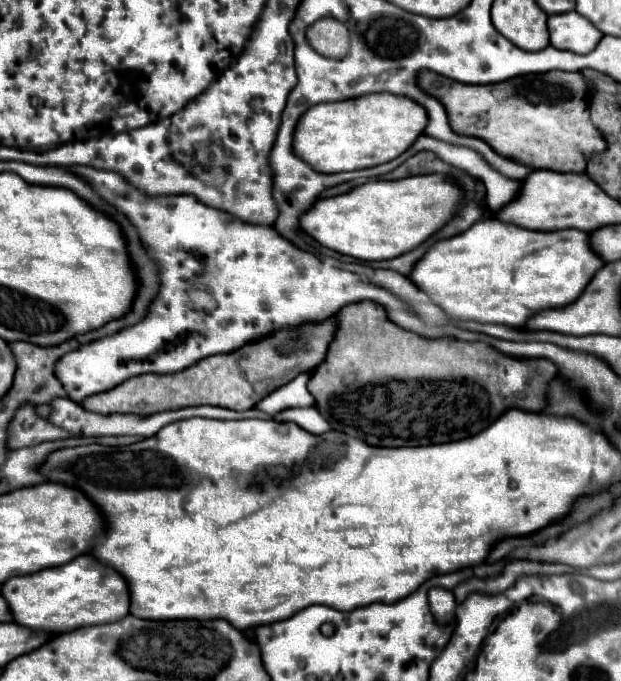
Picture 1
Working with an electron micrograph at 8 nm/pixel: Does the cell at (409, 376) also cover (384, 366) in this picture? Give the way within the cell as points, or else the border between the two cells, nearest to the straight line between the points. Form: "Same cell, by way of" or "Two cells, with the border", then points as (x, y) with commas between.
Same cell, by way of (397, 371)

